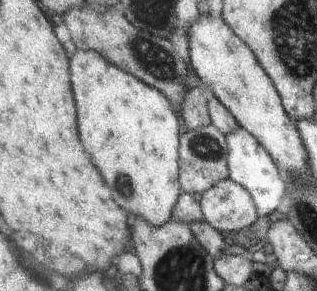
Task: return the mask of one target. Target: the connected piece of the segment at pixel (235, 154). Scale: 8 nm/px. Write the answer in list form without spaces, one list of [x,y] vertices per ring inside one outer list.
[[[239,128],[233,133],[225,135],[228,139],[228,167],[229,178],[245,187],[257,204],[259,216],[268,216],[276,212],[280,200],[286,194],[286,185],[278,173],[277,164],[272,155],[247,130]]]

